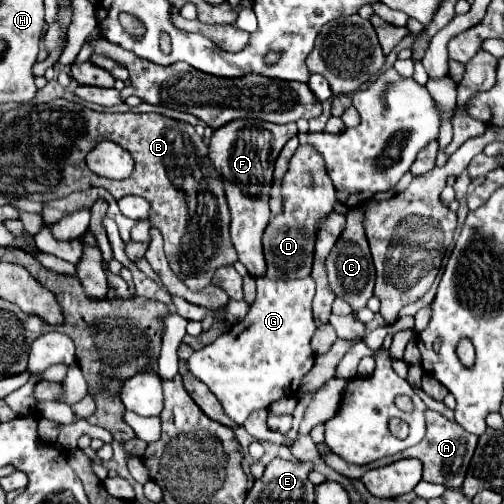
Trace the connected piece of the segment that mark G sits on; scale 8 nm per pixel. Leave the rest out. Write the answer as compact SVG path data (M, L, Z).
M258 277L256 287L258 295L254 305L250 307L248 315L232 327L236 329L236 337L230 333L220 335L212 345L195 351L187 362L189 372L207 385L218 397L226 415L230 415L238 423L244 423L252 411L266 409L270 403L296 393L300 379L308 373L308 369L312 369L315 361L314 351L310 349L310 341L316 331L312 314L314 279L306 277L294 281L272 281L268 277Z

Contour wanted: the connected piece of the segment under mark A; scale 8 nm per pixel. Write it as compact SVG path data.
M428 411L428 413L424 413L424 417L426 417L426 435L424 435L424 439L418 445L406 449L404 453L374 461L372 469L384 467L384 465L400 461L400 459L420 459L422 465L424 465L424 481L442 483L446 487L462 487L464 477L466 477L466 469L470 465L472 453L474 453L476 443L478 443L478 437L472 437L472 433L468 433L466 429L460 429L460 425L448 421L446 417L442 417L436 411Z

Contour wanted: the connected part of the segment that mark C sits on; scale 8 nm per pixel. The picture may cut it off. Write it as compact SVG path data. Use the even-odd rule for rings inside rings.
M350 209L348 215L346 215L346 229L340 237L340 241L334 245L328 261L326 261L326 267L328 267L328 279L330 279L330 285L332 285L332 291L348 301L354 309L354 313L362 307L366 307L368 299L372 297L372 291L374 291L374 263L372 263L372 255L370 255L370 249L368 249L368 241L366 241L366 233L364 233L364 215L360 209Z

